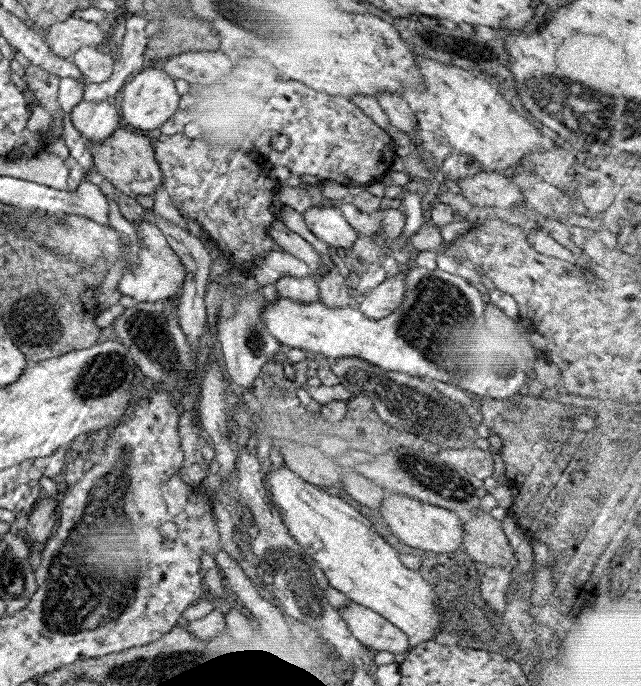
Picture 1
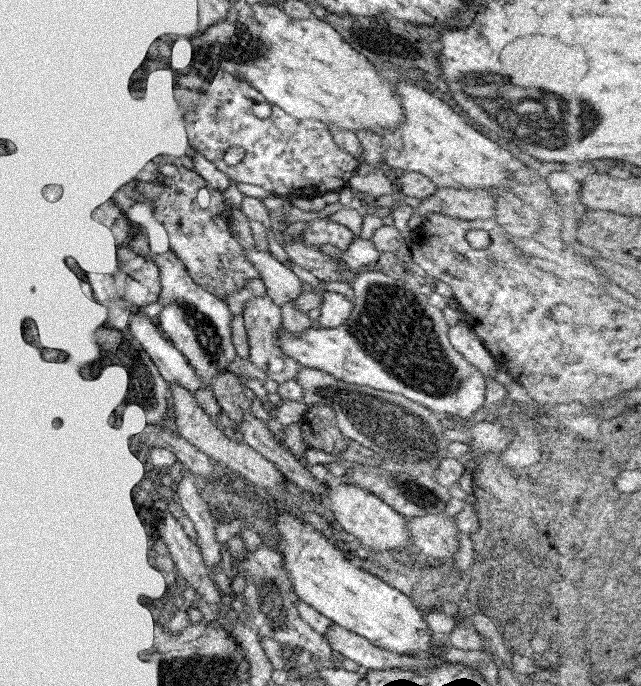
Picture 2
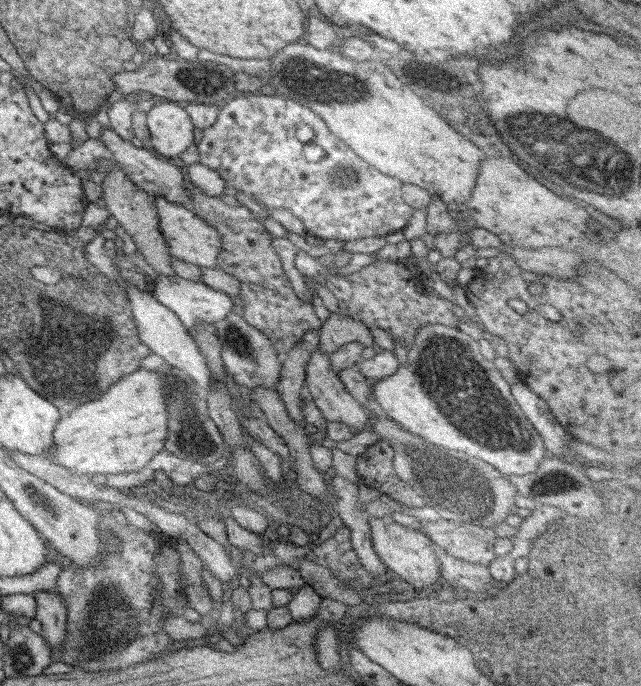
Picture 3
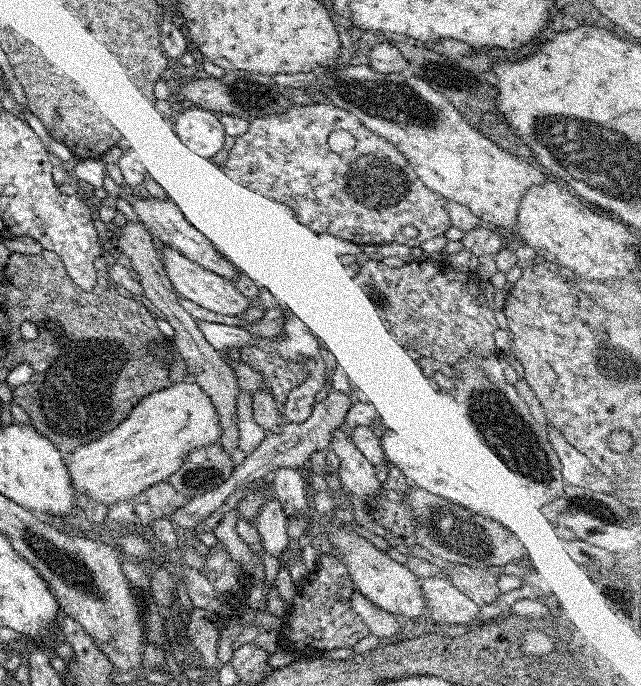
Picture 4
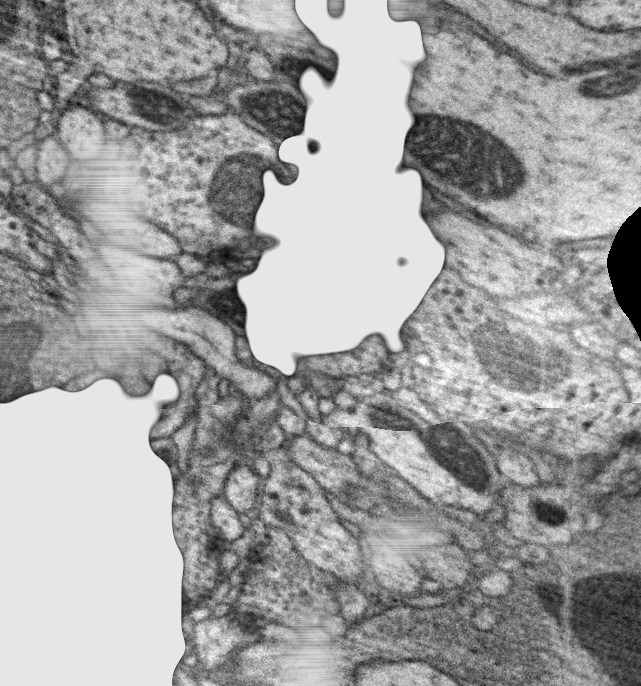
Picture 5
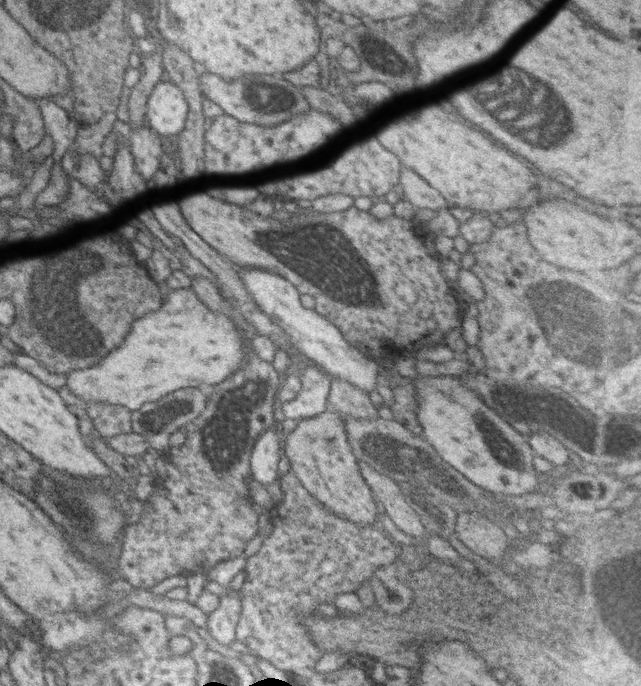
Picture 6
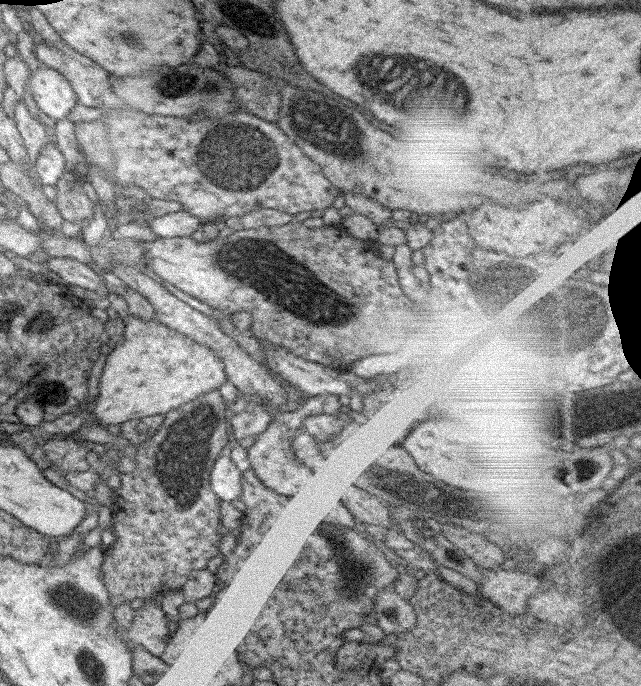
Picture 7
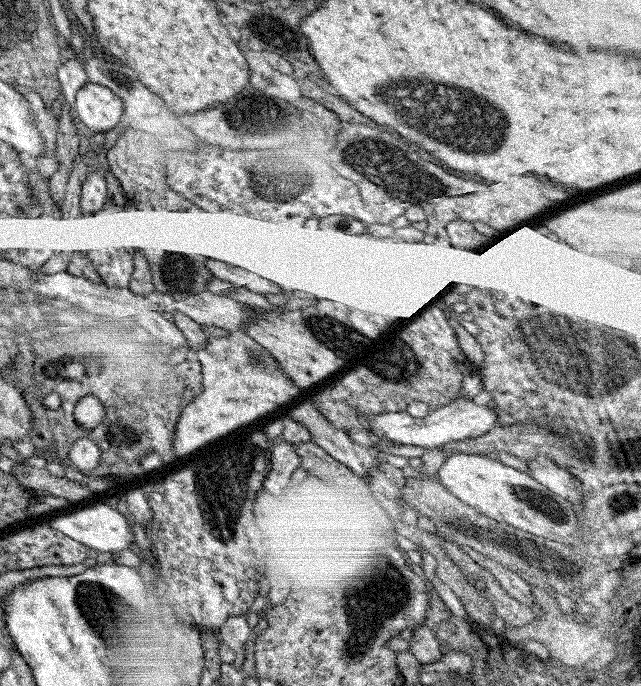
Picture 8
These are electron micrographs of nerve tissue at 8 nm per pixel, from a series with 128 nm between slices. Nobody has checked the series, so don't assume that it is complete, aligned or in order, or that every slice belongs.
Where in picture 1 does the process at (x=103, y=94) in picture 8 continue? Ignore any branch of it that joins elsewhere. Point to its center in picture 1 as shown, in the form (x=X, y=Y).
(x=147, y=102)

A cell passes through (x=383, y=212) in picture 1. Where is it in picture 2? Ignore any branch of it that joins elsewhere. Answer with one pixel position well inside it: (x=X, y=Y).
(x=305, y=253)

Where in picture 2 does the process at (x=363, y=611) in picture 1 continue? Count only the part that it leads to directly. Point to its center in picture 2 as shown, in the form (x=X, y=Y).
(x=352, y=647)

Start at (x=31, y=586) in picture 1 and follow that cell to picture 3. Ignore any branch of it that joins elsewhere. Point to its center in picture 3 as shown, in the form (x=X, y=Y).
(x=26, y=654)

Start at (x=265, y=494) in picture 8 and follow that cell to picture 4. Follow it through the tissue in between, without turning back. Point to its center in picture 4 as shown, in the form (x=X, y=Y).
(x=288, y=486)

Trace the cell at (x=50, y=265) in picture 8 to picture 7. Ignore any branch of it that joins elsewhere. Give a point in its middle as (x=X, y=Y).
(x=33, y=132)

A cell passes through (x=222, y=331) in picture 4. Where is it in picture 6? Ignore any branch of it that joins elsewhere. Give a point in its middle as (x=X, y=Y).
(x=322, y=343)

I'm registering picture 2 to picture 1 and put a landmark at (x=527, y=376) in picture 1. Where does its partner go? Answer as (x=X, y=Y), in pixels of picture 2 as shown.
(x=487, y=381)

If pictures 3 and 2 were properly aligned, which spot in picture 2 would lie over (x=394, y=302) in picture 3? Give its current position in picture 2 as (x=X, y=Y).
(x=335, y=259)

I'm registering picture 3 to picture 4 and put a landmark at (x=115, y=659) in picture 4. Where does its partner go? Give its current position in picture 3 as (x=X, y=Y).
(x=126, y=618)

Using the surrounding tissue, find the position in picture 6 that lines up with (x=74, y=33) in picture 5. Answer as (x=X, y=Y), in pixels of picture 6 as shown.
(x=163, y=7)

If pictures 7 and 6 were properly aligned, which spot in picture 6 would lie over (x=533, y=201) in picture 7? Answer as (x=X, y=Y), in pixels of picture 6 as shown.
(x=605, y=228)

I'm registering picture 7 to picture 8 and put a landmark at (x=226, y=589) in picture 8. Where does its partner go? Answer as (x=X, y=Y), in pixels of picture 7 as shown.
(x=189, y=551)

